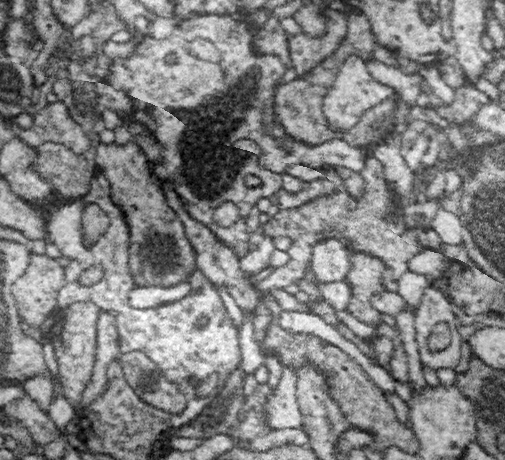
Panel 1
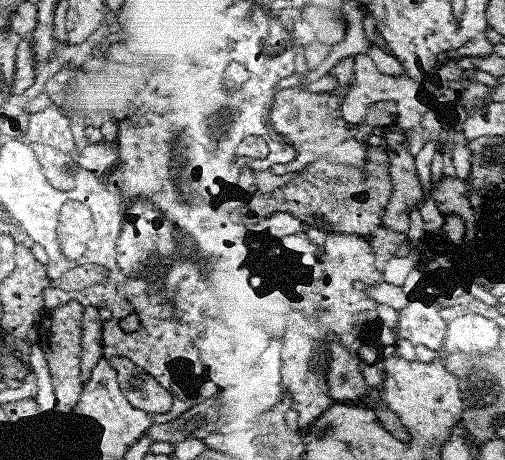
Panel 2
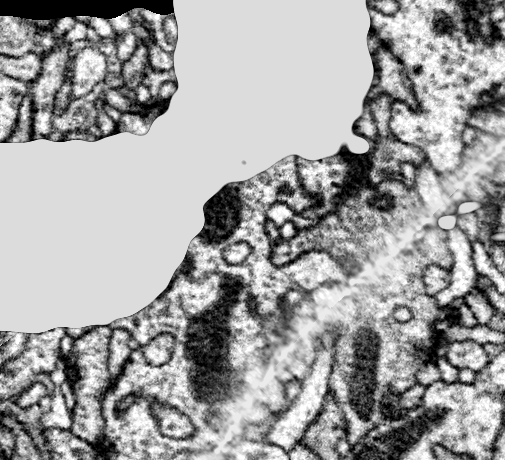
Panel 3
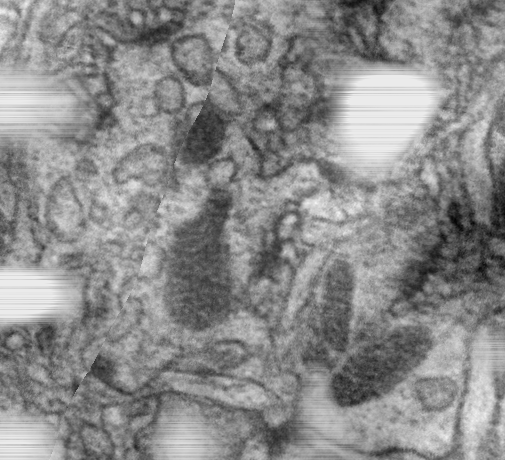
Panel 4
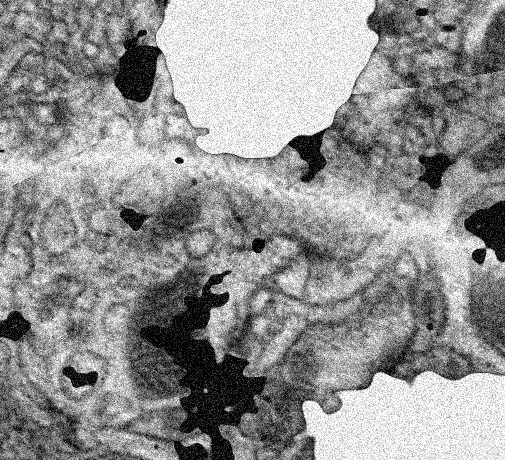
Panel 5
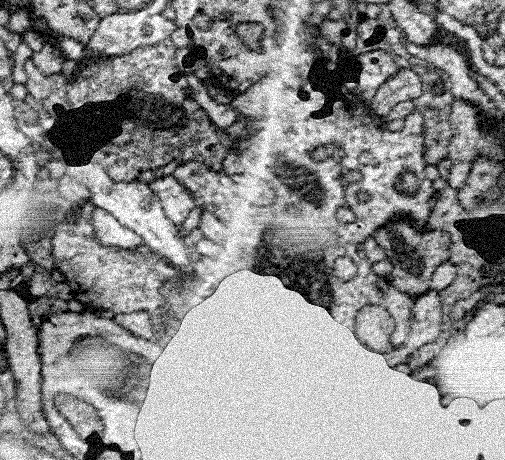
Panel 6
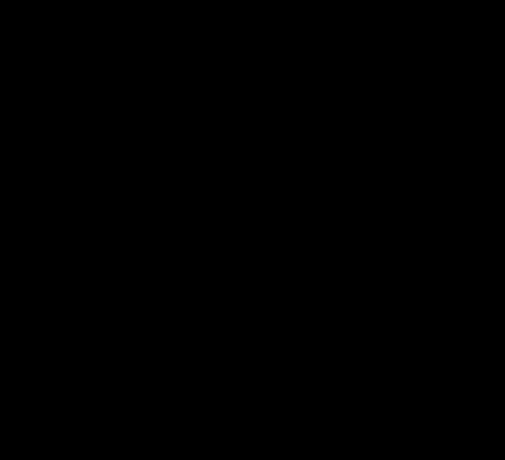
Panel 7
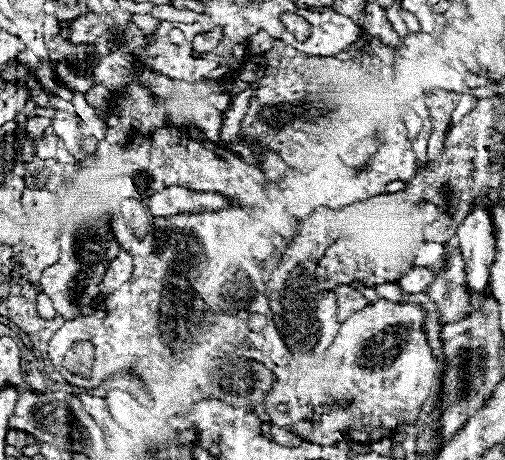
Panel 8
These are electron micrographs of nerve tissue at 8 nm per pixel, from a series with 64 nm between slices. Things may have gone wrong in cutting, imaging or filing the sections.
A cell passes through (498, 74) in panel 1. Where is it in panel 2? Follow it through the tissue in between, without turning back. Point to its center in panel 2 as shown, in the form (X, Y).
(498, 66)

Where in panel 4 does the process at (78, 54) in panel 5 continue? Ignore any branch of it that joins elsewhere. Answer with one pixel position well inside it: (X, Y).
(120, 5)

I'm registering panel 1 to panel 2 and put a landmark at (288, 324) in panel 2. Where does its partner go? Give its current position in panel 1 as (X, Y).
(303, 338)

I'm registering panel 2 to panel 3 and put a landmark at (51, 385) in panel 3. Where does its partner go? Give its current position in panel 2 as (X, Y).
(23, 357)

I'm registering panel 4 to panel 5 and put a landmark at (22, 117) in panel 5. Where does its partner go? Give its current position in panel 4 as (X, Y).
(74, 90)

